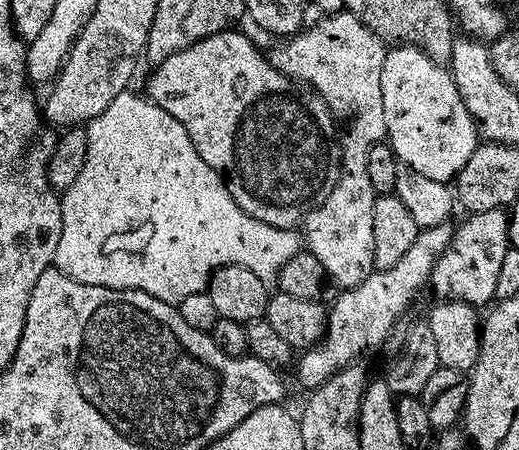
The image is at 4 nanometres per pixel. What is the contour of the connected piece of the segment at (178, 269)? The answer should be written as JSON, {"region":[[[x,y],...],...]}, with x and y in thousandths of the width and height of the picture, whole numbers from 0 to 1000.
{"region":[[[241,200],[197,244],[181,264],[170,269],[166,278],[170,304],[166,307],[166,360],[158,360],[158,387],[143,396],[143,413],[121,420],[116,464],[119,467],[119,520],[112,529],[108,549],[108,573],[104,591],[119,609],[143,618],[160,631],[173,636],[200,636],[202,640],[249,640],[250,644],[274,644],[297,662],[304,662],[322,676],[345,678],[351,662],[366,653],[382,653],[395,647],[401,622],[408,616],[414,596],[426,596],[437,587],[451,591],[474,591],[474,600],[489,600],[497,618],[513,627],[522,624],[543,591],[566,573],[566,564],[582,558],[582,524],[576,513],[538,507],[536,502],[513,502],[513,493],[497,493],[482,484],[443,440],[435,422],[432,400],[389,351],[382,351],[382,333],[374,333],[374,316],[366,316],[366,298],[358,298],[358,280],[343,271],[343,262],[328,262],[312,236],[304,236],[295,222],[285,220],[283,211],[270,209],[260,213],[254,200]]]}

